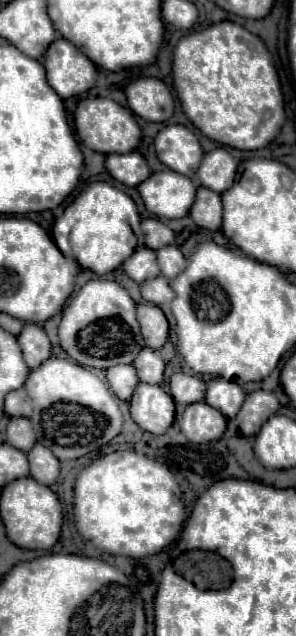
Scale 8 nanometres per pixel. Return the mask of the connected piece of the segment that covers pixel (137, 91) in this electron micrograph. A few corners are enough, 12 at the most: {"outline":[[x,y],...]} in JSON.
{"outline":[[154,77],[126,87],[128,107],[148,121],[174,113],[168,87]]}

